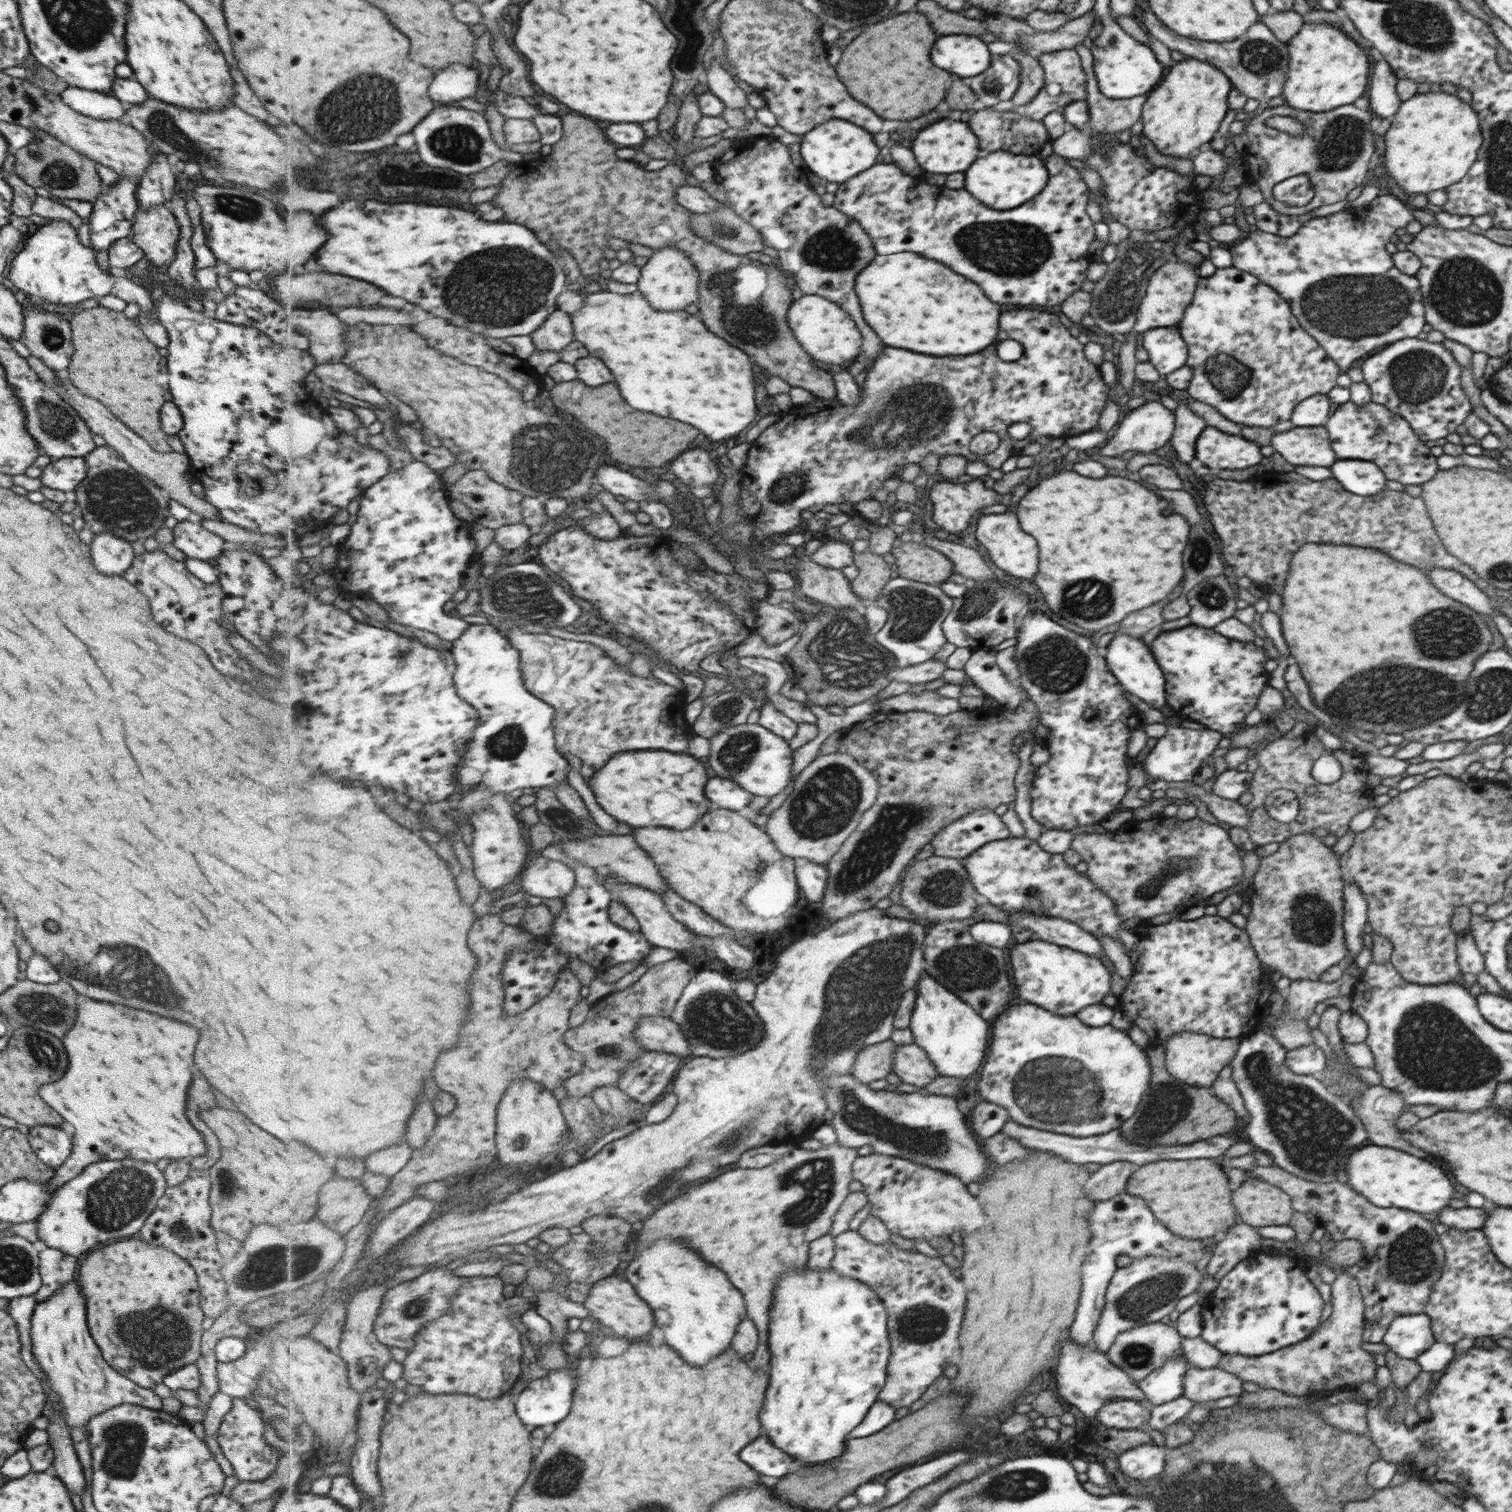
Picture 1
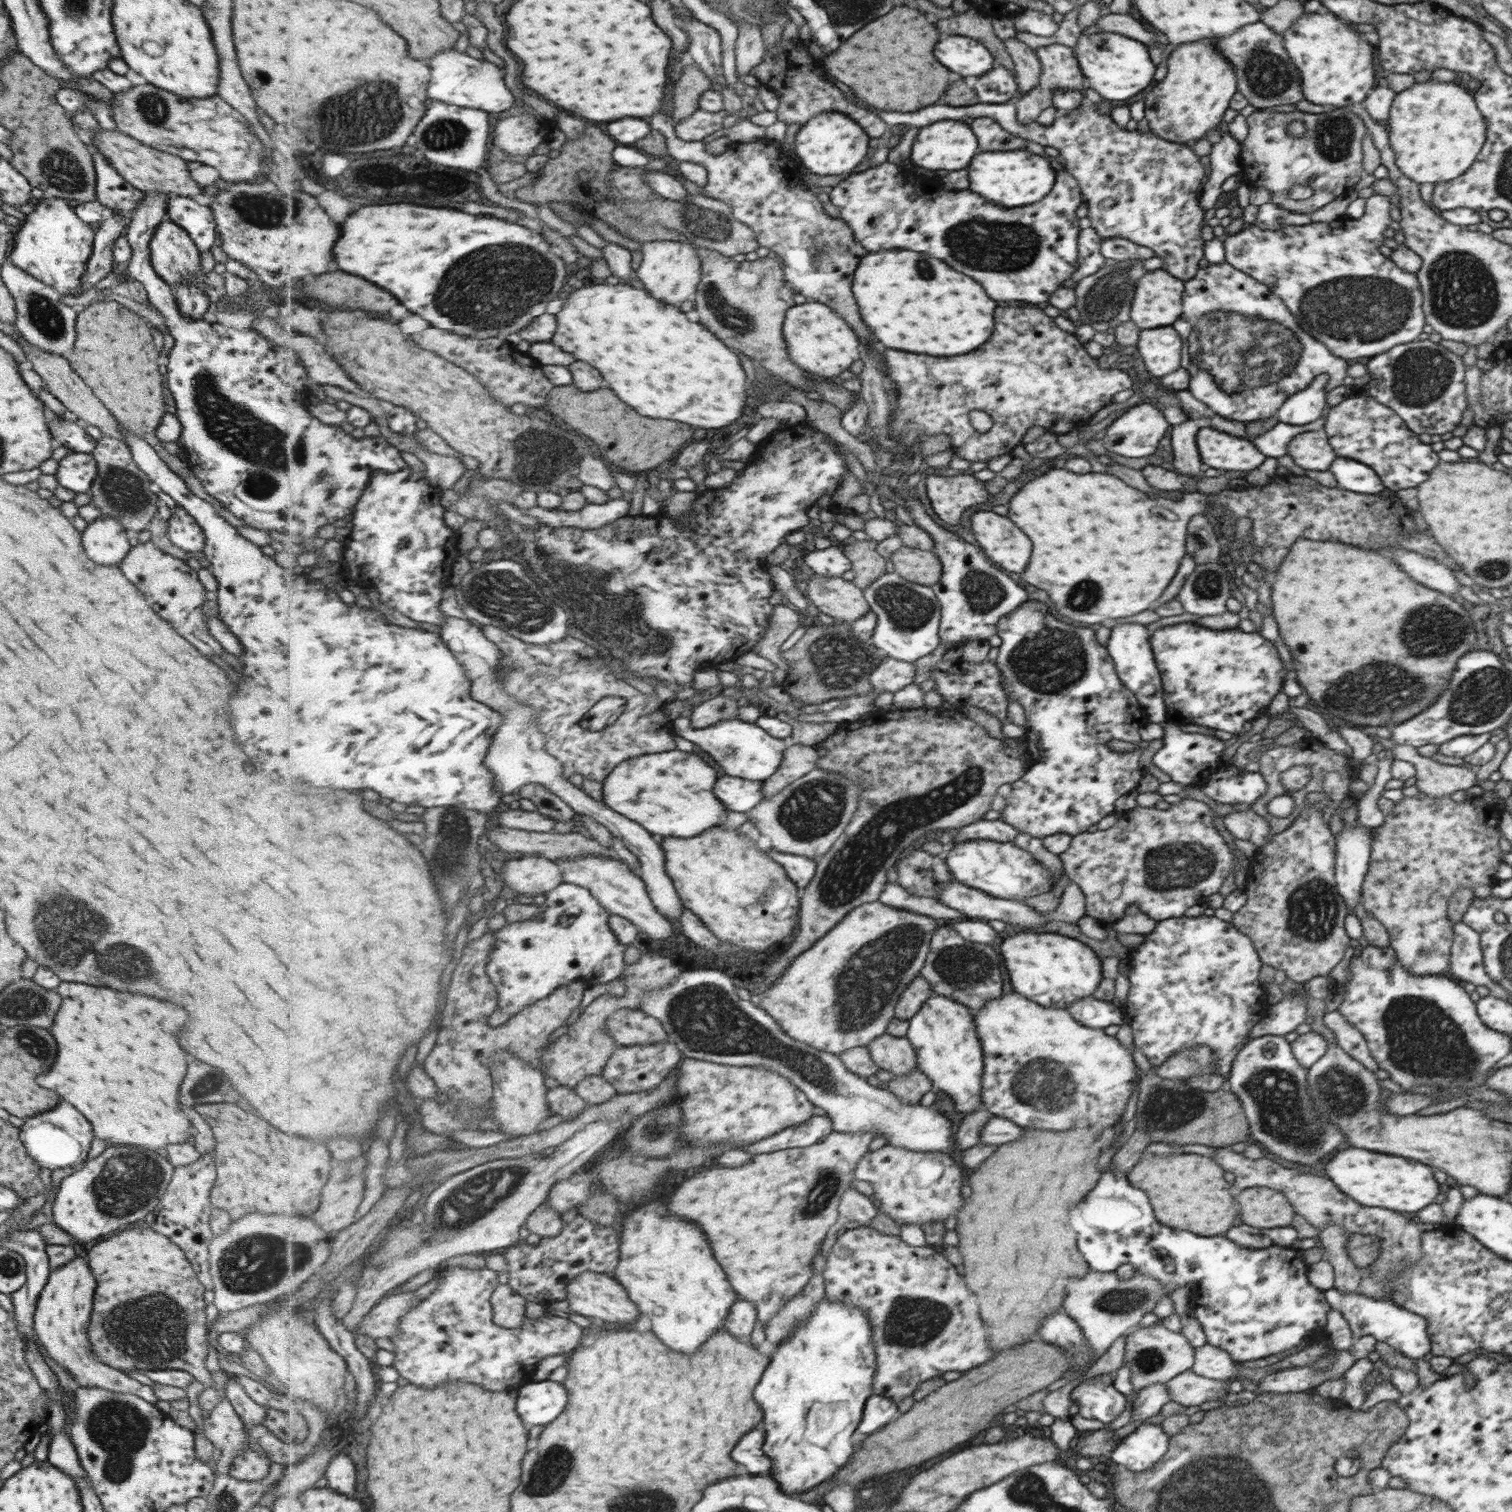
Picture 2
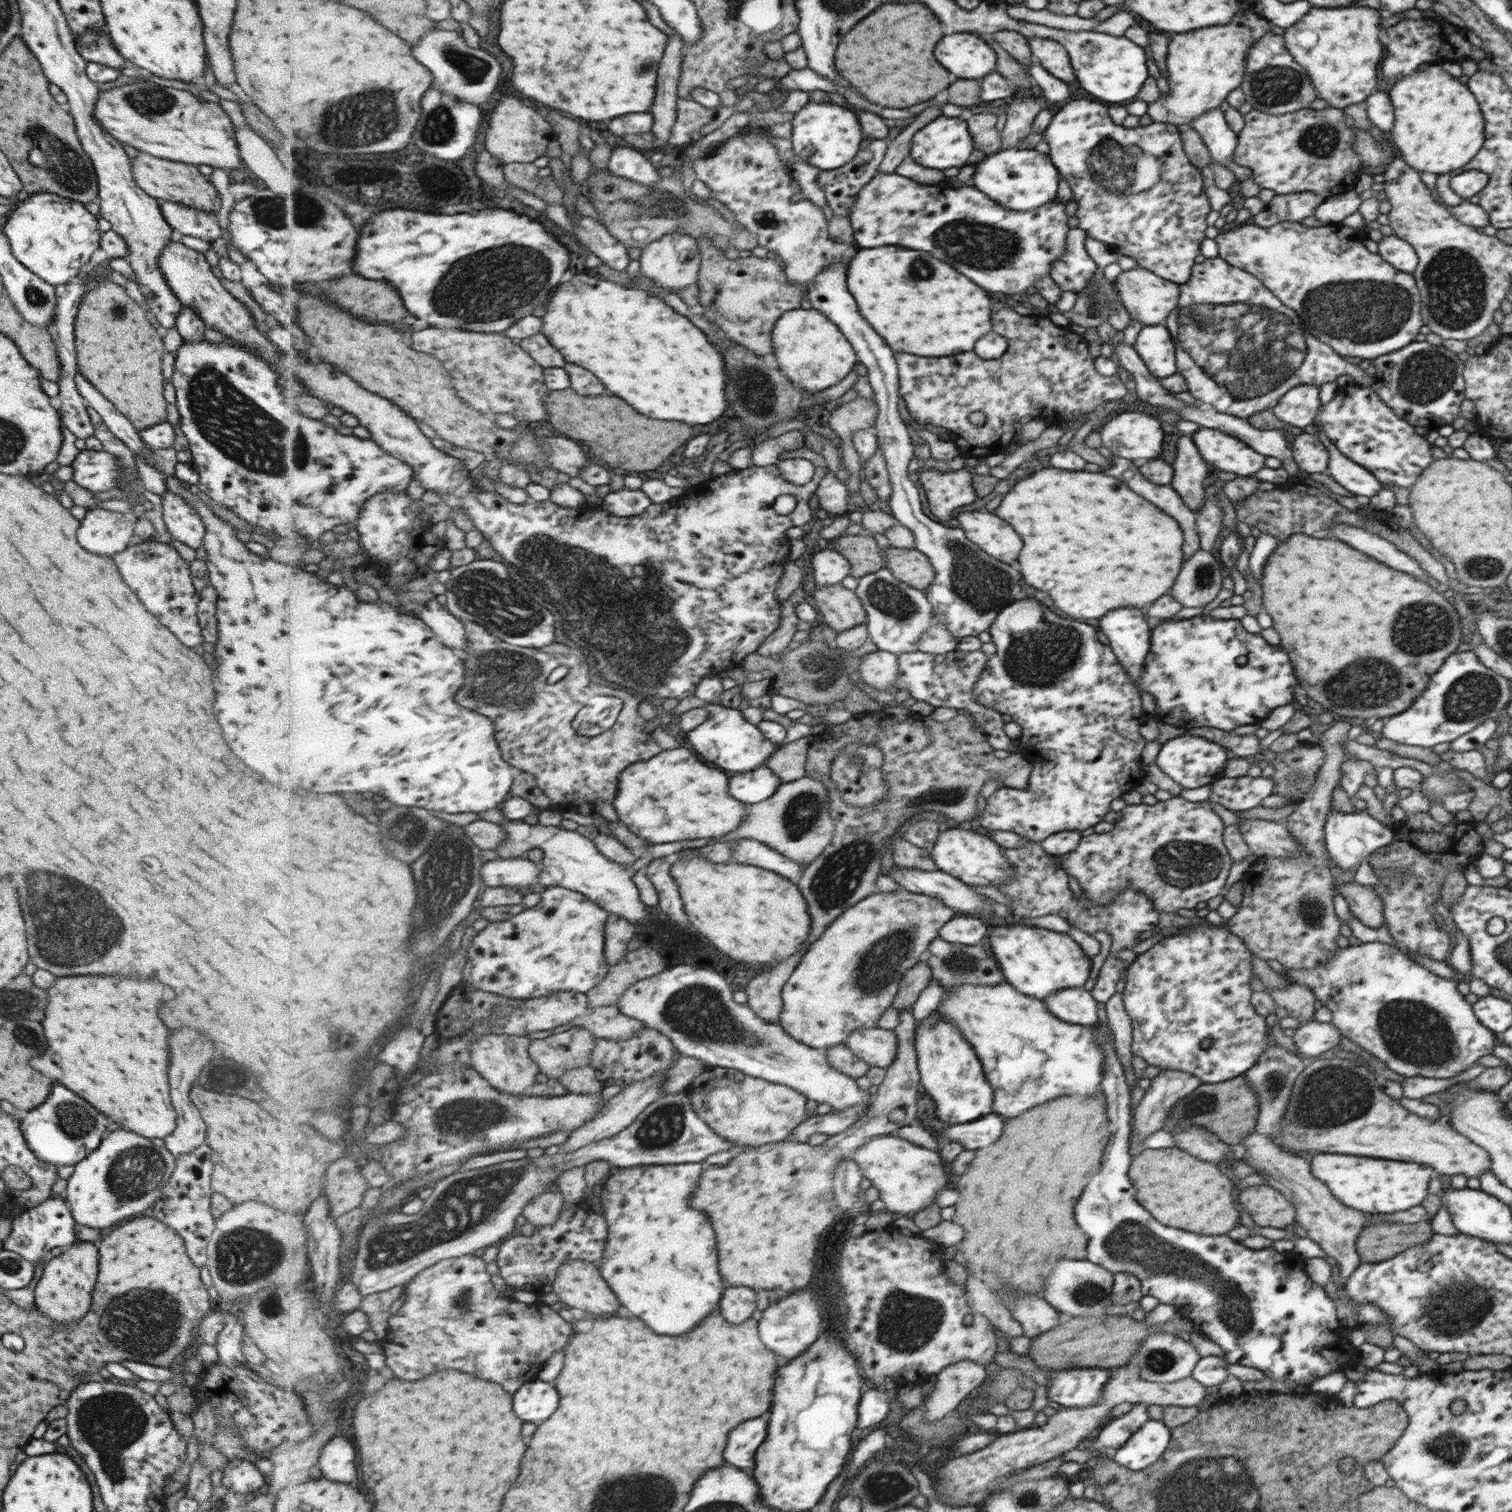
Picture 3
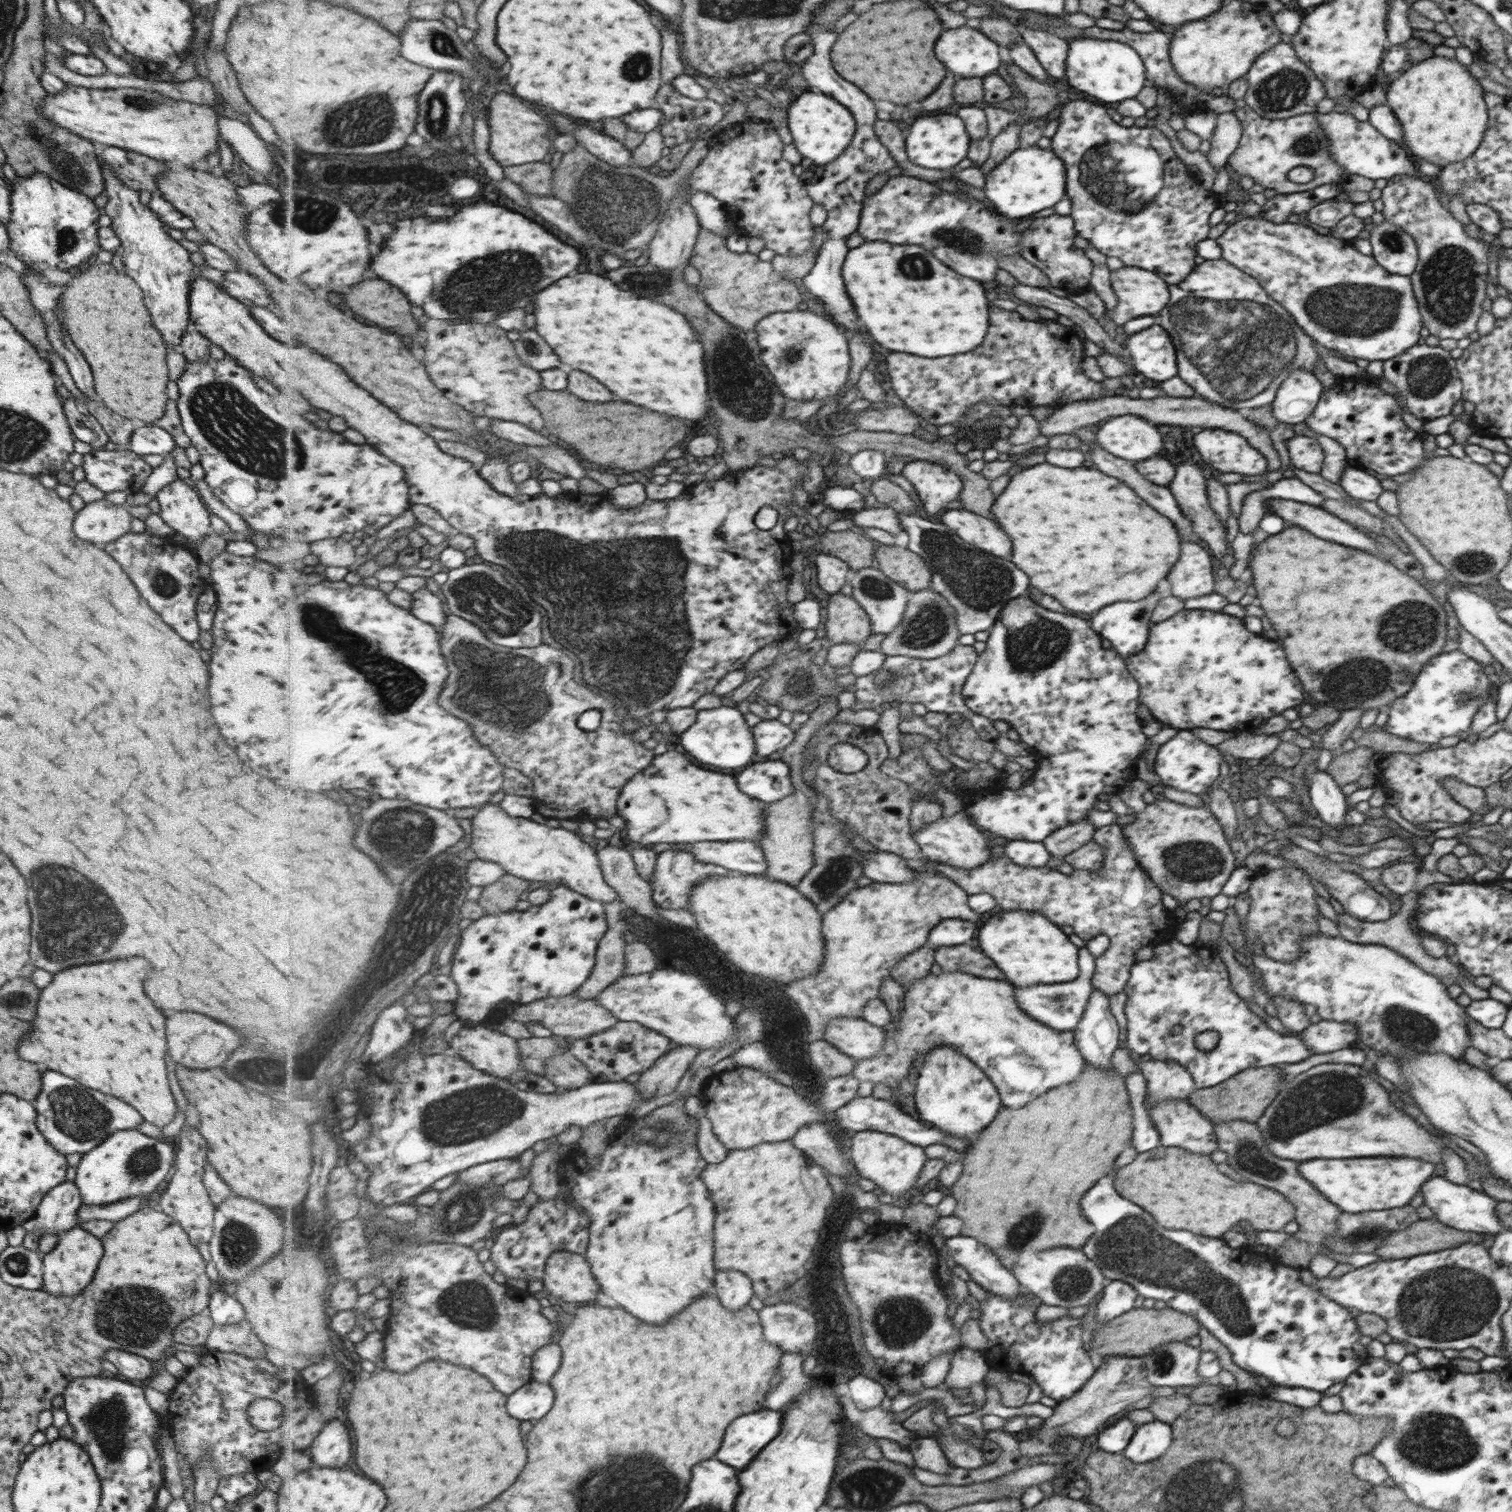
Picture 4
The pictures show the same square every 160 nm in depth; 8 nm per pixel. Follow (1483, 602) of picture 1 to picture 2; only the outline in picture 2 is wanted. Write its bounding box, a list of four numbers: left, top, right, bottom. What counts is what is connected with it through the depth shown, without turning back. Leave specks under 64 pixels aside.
[1385,549,1459,595]

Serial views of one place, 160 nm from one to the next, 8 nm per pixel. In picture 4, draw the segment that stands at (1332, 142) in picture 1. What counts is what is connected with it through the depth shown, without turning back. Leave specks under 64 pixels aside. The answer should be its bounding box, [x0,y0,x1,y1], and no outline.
[1227,107,1345,194]

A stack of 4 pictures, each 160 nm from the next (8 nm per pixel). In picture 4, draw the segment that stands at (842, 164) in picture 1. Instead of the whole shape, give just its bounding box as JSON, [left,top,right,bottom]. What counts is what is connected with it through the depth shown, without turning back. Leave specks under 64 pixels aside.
[787,91,857,165]

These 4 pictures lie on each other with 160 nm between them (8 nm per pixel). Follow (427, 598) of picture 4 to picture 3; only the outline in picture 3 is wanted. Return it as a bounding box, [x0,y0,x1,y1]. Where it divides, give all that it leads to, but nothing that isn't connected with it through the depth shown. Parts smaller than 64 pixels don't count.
[418,599,468,653]

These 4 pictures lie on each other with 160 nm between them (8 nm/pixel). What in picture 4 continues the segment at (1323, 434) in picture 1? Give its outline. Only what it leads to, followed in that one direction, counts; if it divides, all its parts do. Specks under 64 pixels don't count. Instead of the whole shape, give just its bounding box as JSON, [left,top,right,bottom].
[1286,436,1323,474]

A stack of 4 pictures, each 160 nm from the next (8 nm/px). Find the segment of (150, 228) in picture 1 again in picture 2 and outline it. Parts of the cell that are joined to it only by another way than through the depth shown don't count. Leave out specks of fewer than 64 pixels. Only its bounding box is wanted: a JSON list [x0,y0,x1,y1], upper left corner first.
[148,217,205,290]

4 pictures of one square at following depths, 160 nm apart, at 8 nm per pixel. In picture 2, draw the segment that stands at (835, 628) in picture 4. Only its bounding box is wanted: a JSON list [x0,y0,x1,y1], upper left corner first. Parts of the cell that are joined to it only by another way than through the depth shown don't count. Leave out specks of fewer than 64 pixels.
[806,575,872,623]

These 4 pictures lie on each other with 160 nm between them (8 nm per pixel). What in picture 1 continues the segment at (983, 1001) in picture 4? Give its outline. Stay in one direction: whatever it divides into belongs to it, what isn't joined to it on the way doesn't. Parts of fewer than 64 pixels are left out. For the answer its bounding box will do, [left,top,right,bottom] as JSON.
[977,1004,1152,1136]

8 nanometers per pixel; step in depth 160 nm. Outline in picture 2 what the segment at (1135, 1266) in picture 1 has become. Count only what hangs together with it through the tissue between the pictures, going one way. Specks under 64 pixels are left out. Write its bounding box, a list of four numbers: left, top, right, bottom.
[1061,1271,1169,1356]

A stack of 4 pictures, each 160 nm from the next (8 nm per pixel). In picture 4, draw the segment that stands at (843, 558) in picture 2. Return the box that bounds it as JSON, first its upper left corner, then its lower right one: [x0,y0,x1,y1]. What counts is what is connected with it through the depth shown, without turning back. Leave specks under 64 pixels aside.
[815,552,851,595]

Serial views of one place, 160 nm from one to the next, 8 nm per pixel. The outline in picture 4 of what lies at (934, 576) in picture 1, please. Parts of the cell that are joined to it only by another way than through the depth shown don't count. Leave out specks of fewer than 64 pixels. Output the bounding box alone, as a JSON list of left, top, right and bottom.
[875,544,933,592]

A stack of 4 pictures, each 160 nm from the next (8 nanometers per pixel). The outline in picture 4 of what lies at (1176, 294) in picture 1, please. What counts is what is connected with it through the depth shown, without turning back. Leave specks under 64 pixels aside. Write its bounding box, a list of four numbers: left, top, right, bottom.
[1109,267,1168,325]

